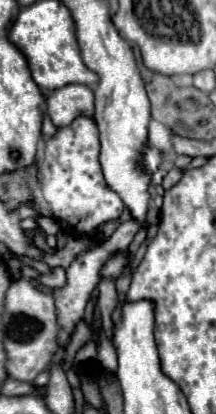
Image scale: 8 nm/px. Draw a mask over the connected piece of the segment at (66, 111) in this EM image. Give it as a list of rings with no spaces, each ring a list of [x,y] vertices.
[[[66,85],[46,97],[46,111],[56,127],[70,125],[76,117],[94,115],[94,93],[86,85]]]

